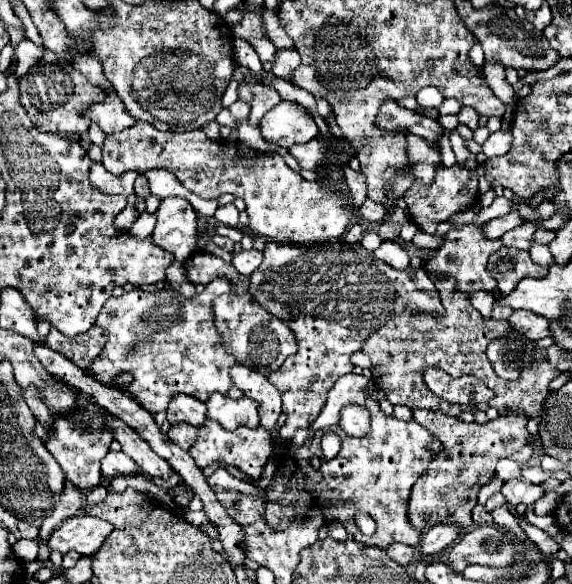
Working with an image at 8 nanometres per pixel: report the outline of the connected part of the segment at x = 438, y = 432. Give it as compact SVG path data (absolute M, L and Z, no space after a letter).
M416 411L414 419L424 425L443 447L428 461L426 473L422 473L422 477L414 483L410 493L408 517L410 525L418 531L426 531L438 523L452 523L468 529L468 525L472 525L470 513L478 501L478 491L486 479L492 479L498 459L508 457L524 463L532 453L534 439L526 431L528 419L524 415L500 415L486 425L464 423L458 417L450 417L440 411Z

